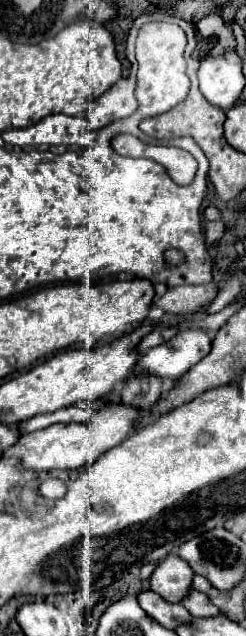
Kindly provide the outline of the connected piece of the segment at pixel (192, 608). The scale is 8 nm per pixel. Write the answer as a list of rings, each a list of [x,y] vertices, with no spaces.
[[[195,588],[189,590],[189,594],[181,600],[181,604],[189,610],[191,616],[215,616],[219,614],[219,610],[209,602],[209,598],[205,598],[203,592],[197,592]]]

